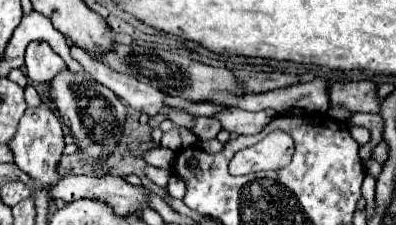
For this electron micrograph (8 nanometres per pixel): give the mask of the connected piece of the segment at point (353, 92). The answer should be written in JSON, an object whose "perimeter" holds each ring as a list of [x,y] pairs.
{"perimeter":[[[358,81],[358,83],[328,83],[328,97],[330,107],[344,107],[348,111],[366,111],[378,113],[380,101],[376,99],[378,85],[372,81]]]}

